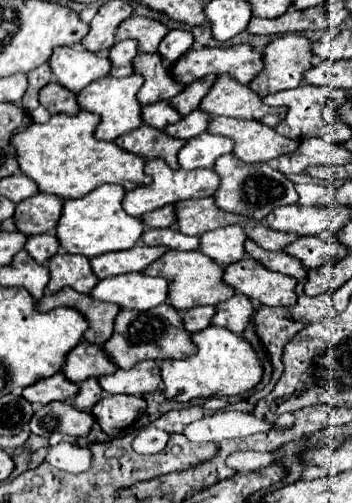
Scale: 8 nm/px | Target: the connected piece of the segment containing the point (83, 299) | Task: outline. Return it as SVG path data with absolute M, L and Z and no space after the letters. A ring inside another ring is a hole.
M68 288L56 294L44 296L42 302L38 302L38 310L52 310L56 306L72 306L80 310L90 324L84 338L98 346L104 346L104 342L112 336L114 318L120 312L118 306L112 306L108 302L96 302L90 294L76 294L76 290L68 290ZM100 338L106 338L106 340L100 340Z

